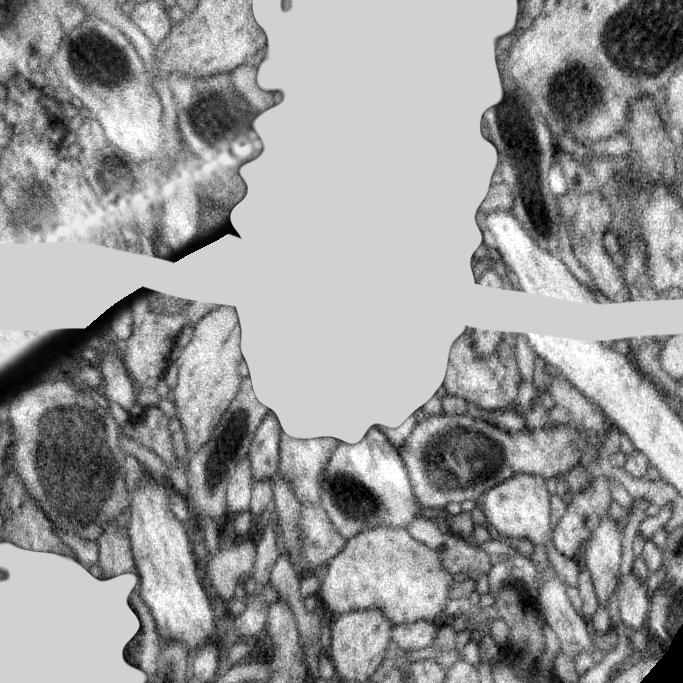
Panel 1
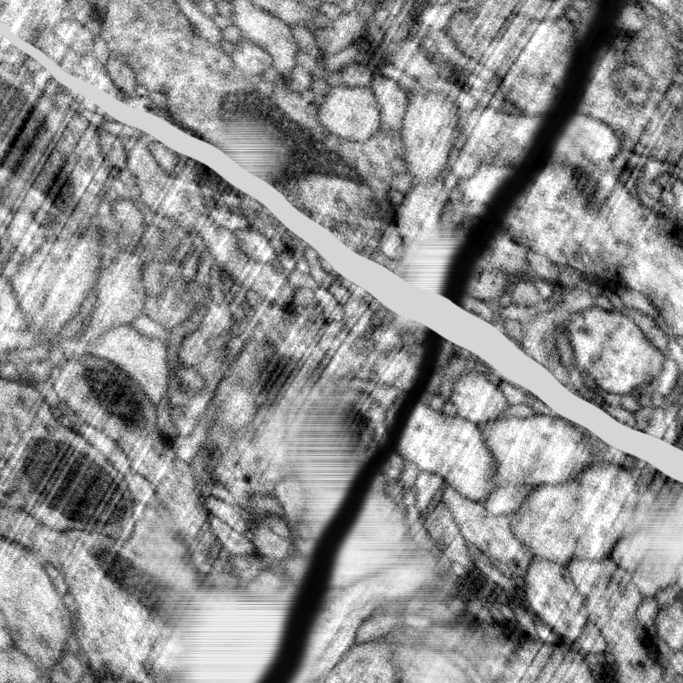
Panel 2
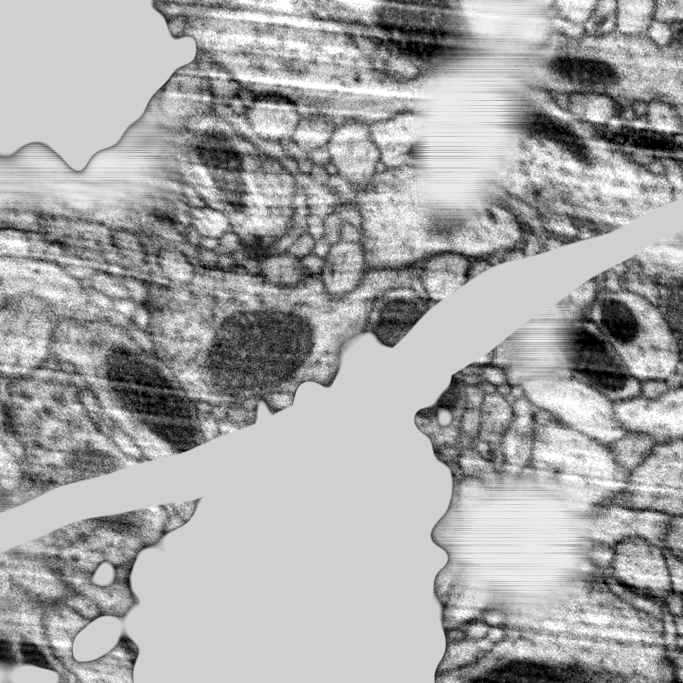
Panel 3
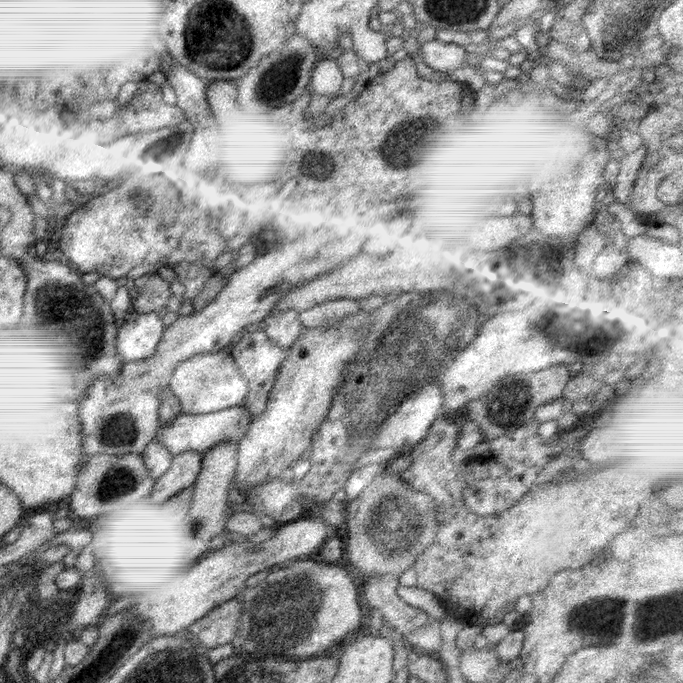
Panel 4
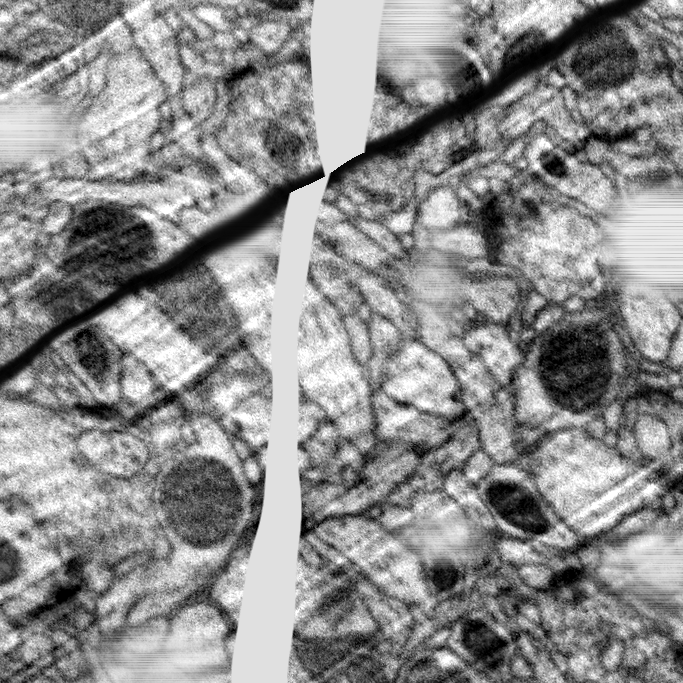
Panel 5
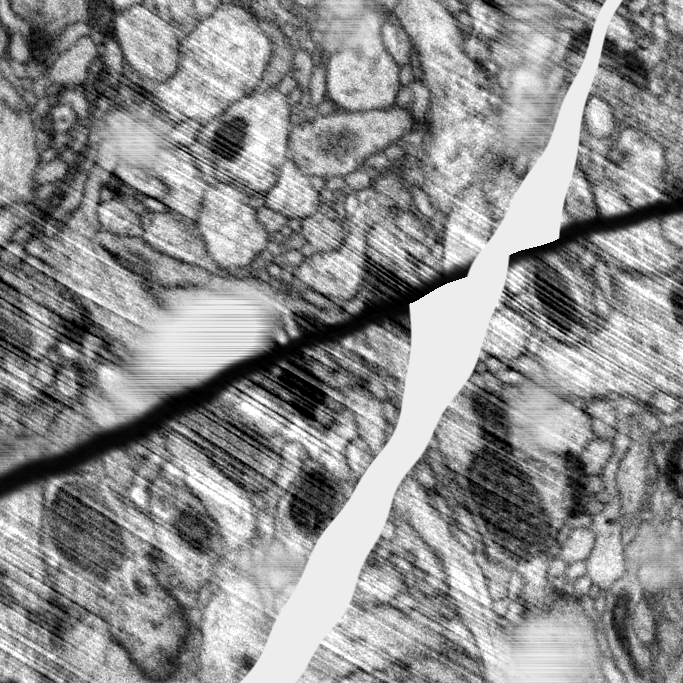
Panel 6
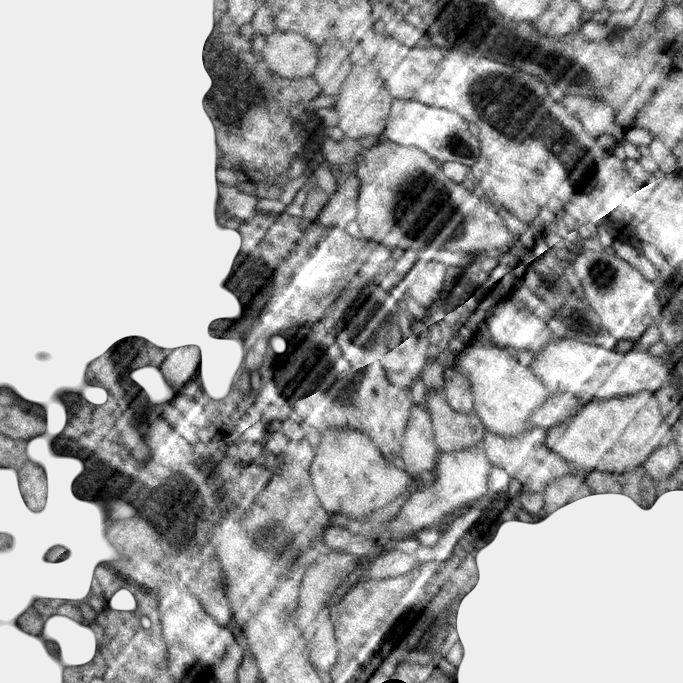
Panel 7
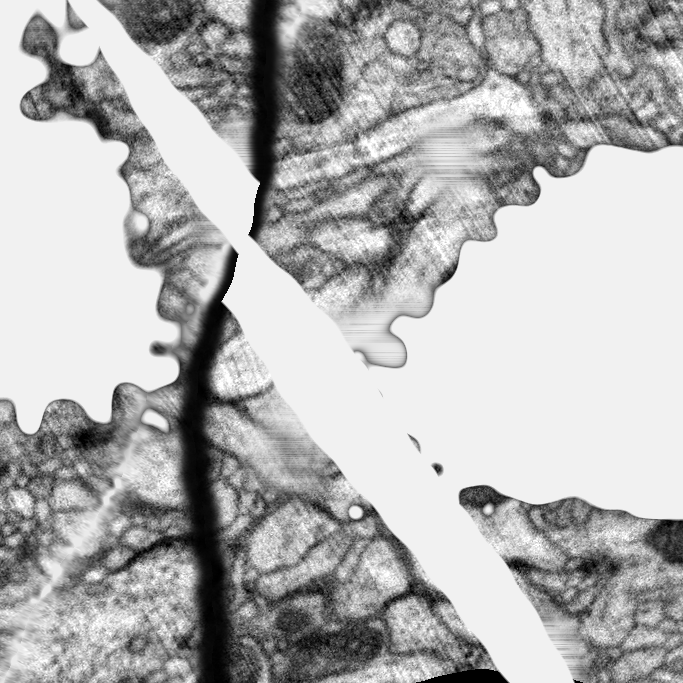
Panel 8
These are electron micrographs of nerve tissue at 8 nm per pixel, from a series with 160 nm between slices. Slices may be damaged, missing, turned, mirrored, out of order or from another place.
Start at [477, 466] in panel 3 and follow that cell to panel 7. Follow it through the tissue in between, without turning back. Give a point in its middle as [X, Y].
[455, 431]

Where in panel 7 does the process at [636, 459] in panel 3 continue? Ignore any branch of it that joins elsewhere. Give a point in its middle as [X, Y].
[557, 410]

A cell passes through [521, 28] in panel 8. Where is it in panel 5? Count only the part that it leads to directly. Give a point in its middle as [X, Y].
[201, 94]

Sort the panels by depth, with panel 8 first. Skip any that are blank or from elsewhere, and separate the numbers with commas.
8, 5, 4, 1, 6, 2, 7, 3

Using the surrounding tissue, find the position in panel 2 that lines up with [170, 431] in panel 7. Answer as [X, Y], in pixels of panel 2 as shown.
[209, 535]

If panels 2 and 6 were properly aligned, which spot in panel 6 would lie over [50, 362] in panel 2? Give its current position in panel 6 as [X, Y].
[210, 602]

